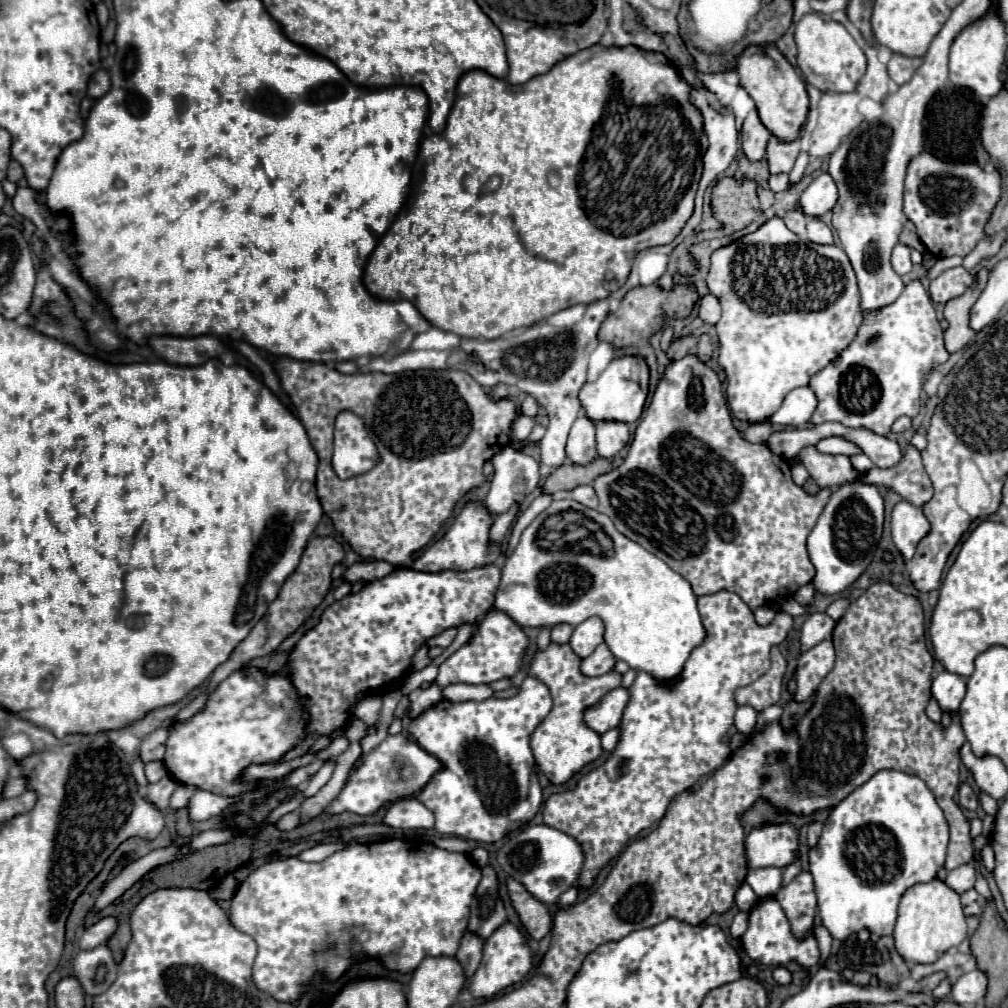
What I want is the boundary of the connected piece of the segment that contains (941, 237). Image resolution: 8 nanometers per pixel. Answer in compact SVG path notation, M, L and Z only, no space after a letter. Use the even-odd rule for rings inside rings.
M922 152L910 166L904 186L904 214L914 222L922 244L934 256L966 256L984 238L984 224L1000 198L1000 174L978 164L948 164Z

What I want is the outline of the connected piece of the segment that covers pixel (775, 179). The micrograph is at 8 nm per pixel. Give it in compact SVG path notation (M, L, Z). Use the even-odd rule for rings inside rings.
M774 174L774 176L770 176L770 190L782 192L782 190L788 188L788 182L790 182L788 174Z

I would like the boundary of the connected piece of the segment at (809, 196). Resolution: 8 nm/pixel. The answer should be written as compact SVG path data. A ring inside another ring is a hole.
M828 172L818 174L800 196L800 204L806 216L820 218L828 210L832 210L836 202L838 202L838 188Z

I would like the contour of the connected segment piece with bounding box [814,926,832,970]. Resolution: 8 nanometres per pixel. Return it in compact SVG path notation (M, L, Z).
M816 926L814 928L814 938L818 940L818 946L820 946L820 960L814 967L815 970L823 966L830 954L830 946L832 946L832 936L830 932L824 928L824 926Z

